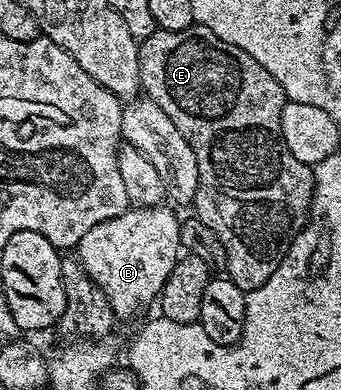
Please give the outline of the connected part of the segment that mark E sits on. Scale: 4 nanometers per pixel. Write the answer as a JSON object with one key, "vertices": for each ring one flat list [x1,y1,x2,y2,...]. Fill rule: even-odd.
{"vertices":[[198,25,180,31,157,29,149,38,142,40,139,43,139,81,146,98,154,99,157,105,161,105,161,109,165,109,169,121,173,121,173,125,177,125,181,137,185,137,185,141,189,141,189,145,193,149,193,157,197,157,199,188,195,191,193,200,194,214,205,225,209,225,209,229,213,229,213,233,217,233,221,245,225,245,226,278,231,279,233,285,237,285,245,293,265,285,265,281,269,281,269,277,273,277,277,265,281,265,289,245,295,240,295,234,303,230,311,210,311,194,315,192,315,177,312,168,308,164,297,161,297,157,293,157,293,153,289,153,289,149,279,138,279,118,285,102,281,85,264,67,257,65,257,61,253,61,253,57,249,57,249,53,237,49,237,45,229,45,225,41,221,41,221,37,217,37,217,33,209,33,209,29]]}

